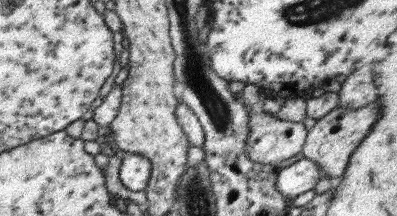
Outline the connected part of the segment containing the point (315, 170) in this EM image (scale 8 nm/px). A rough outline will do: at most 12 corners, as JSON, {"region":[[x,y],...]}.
{"region":[[302,158],[277,175],[277,190],[293,199],[315,189],[321,168]]}

